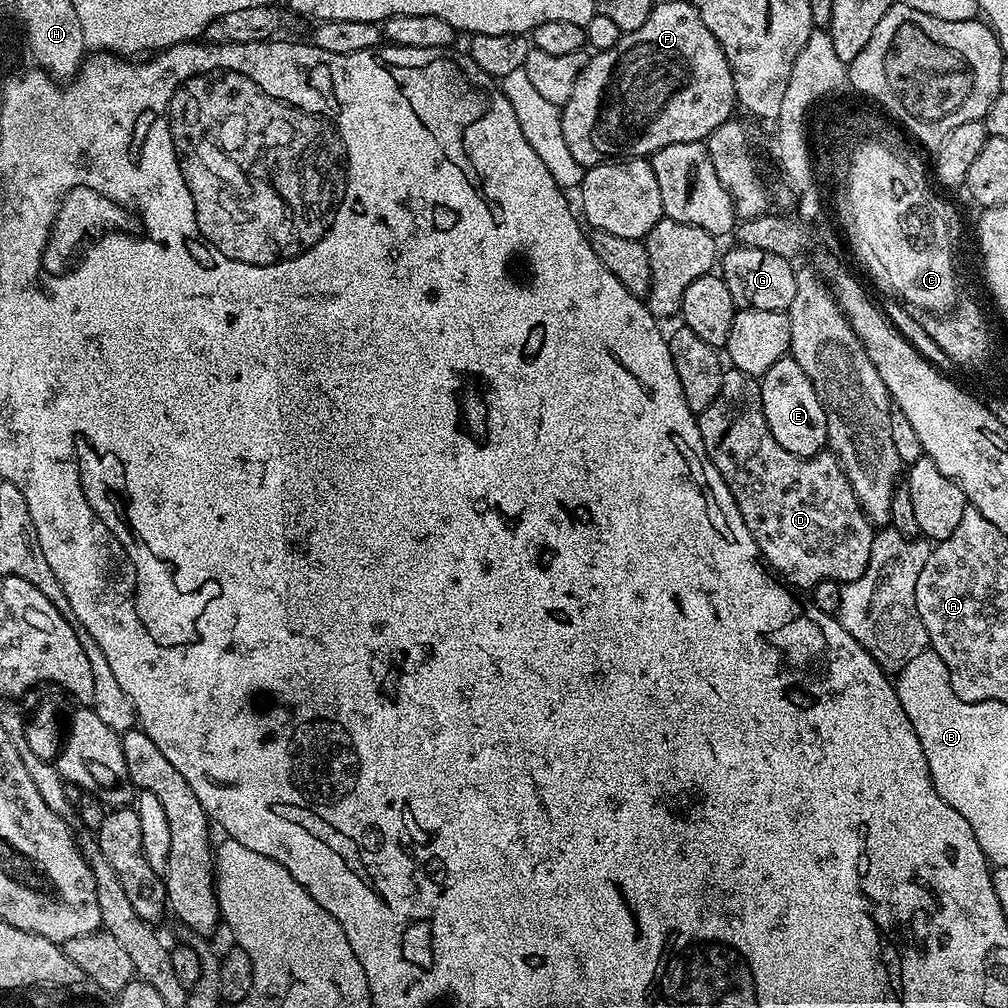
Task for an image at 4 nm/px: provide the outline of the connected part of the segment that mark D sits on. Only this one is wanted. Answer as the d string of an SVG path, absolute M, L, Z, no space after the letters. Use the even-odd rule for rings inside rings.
M729 367L722 378L722 390L718 390L718 398L714 398L714 402L710 402L710 406L699 413L698 419L706 454L718 474L722 474L730 494L734 494L742 522L746 522L746 530L750 530L765 565L781 581L796 590L811 590L823 580L838 580L841 585L845 585L851 580L862 578L870 562L872 545L878 536L872 533L874 525L854 494L844 467L828 450L817 456L799 456L778 446L774 434L770 434L770 426L766 426L762 390L757 377Z

